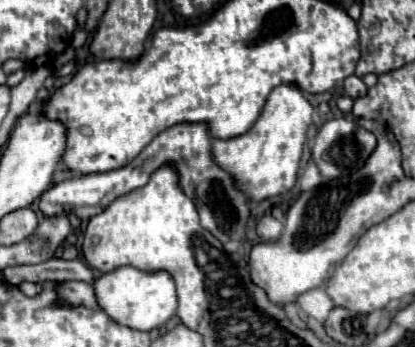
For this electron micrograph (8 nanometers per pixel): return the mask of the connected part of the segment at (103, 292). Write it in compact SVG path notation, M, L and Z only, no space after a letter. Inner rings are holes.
M119 267L111 273L103 273L93 283L101 309L117 323L139 331L151 331L163 327L177 311L175 281L167 271L141 271L135 267Z

